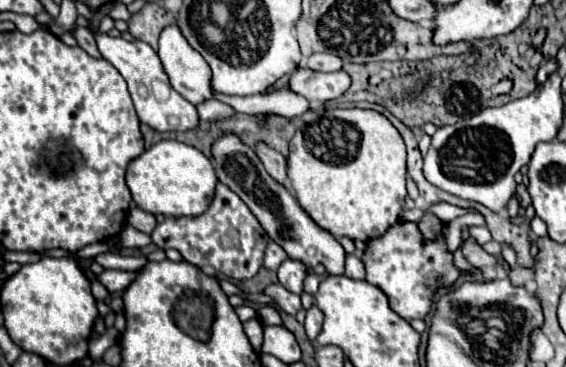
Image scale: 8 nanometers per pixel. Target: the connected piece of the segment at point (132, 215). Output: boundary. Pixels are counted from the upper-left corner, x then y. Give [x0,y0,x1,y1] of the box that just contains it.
[129,208,157,234]

